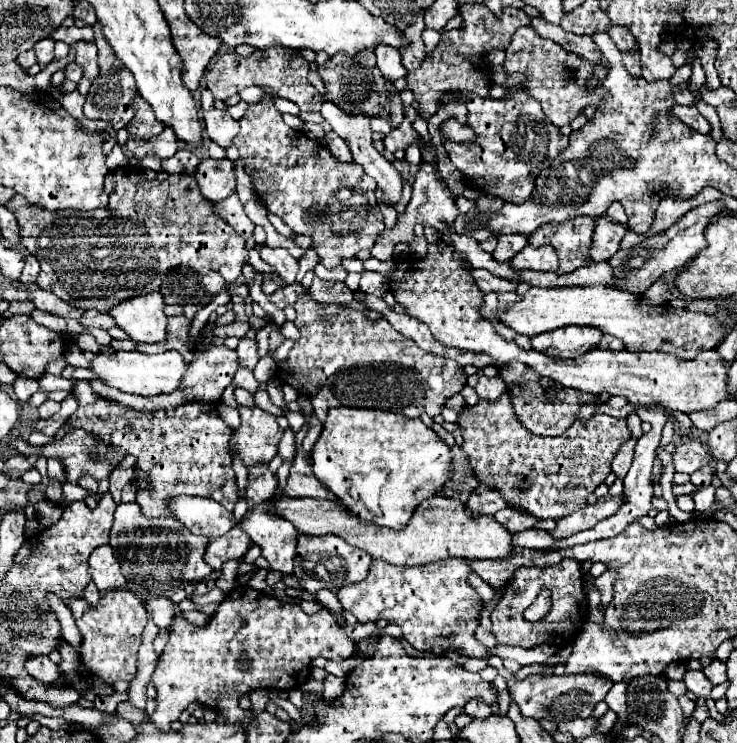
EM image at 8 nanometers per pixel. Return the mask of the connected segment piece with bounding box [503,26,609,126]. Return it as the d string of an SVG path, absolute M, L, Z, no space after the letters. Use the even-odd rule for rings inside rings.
M531 26L519 28L513 34L513 40L511 40L509 48L505 50L505 54L507 54L507 58L503 62L505 74L507 76L517 74L517 72L525 74L525 80L521 82L521 90L541 104L545 116L555 126L567 126L575 116L579 116L583 112L585 106L591 106L591 104L599 106L607 98L607 88L603 86L603 80L609 74L609 62L591 64L583 56L567 52L551 40L539 38L539 34L535 34L535 30L531 30ZM591 76L599 78L597 84L593 86L593 92L587 88L587 82Z

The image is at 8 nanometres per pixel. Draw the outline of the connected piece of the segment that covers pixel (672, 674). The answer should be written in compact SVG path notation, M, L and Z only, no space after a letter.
M673 662L673 664L669 664L669 666L665 668L665 676L667 676L669 680L683 680L685 672L687 672L687 666L685 666L683 662Z

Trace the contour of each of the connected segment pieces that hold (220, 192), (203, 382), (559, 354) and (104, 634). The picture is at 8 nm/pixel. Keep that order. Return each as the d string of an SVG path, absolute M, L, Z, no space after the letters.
M223 158L223 160L201 160L195 168L195 180L201 190L201 194L207 200L219 202L235 192L235 174L233 174L235 162Z
M205 346L203 350L195 352L195 360L191 362L189 370L187 370L187 378L183 380L181 390L175 390L171 394L163 394L163 396L133 396L133 394L123 394L121 390L115 390L107 384L101 384L101 380L87 380L89 386L93 388L93 392L105 400L113 400L119 402L127 408L133 410L141 410L141 412L153 412L153 410L169 410L169 408L177 408L183 406L187 402L203 402L203 404L217 404L223 390L231 384L235 372L239 368L239 360L237 360L237 352L227 348L227 346Z
M563 326L531 338L535 350L547 350L555 358L579 358L579 354L597 348L603 332L593 326Z
M111 590L101 596L97 608L89 606L89 602L79 596L69 598L67 606L73 612L77 630L83 638L81 658L85 670L105 684L113 684L117 680L129 682L135 676L137 648L141 644L141 632L147 624L147 612L143 608L143 602L129 590Z

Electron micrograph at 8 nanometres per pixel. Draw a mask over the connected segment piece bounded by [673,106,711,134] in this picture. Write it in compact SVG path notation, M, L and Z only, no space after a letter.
M677 106L677 110L673 110L675 112L675 116L679 118L679 120L683 120L687 126L691 126L693 130L697 130L697 132L703 132L703 134L709 134L711 132L711 124L697 112L697 108L695 106Z

